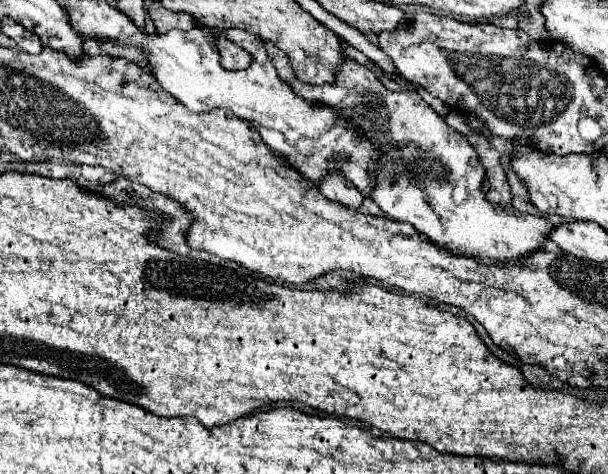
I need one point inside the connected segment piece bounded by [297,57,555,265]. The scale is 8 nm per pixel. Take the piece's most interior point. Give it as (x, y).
(430, 176)

